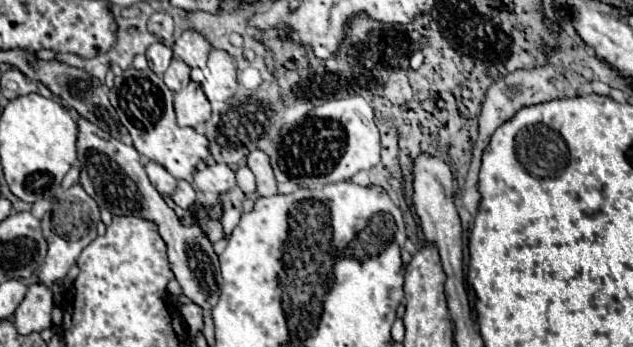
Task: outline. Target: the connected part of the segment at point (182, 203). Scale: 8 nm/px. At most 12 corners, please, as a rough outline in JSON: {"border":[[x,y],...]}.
{"border":[[179,181],[171,199],[187,209],[197,203],[191,183]]}

